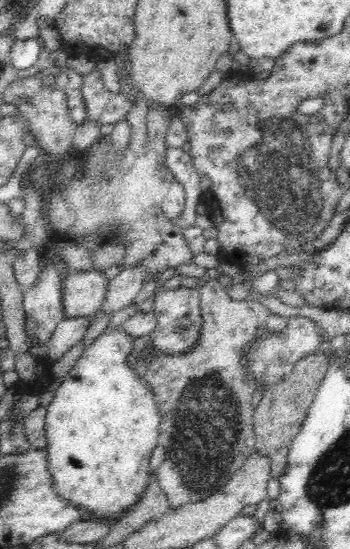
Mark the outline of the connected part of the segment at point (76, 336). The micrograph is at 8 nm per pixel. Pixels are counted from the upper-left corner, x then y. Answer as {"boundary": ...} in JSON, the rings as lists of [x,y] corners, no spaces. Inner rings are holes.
{"boundary":[[[66,316],[65,320],[57,324],[51,338],[46,341],[43,348],[33,346],[29,350],[34,357],[48,356],[51,362],[61,358],[63,354],[76,342],[79,342],[85,330],[89,328],[88,317],[71,317]]]}

